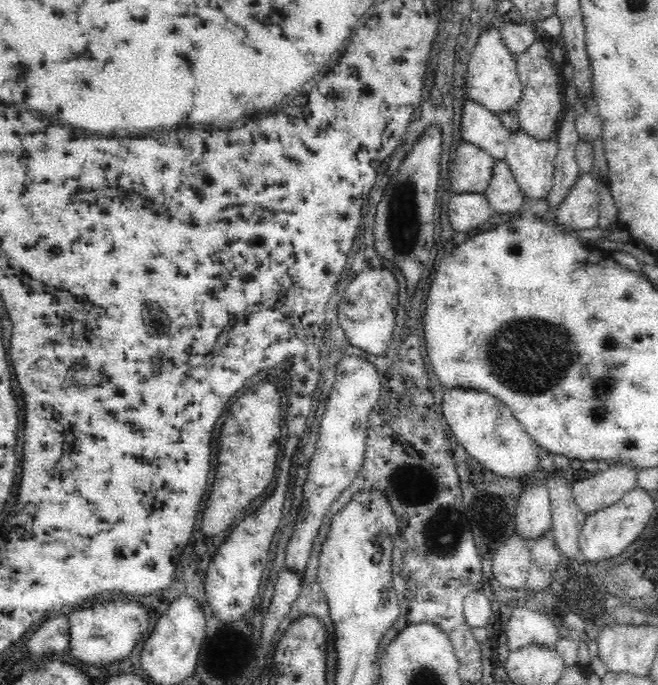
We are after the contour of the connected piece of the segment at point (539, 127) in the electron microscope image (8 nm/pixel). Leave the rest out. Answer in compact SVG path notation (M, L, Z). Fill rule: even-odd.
M534 41L522 54L515 54L519 79L523 84L522 96L518 104L514 108L517 113L520 128L538 140L549 140L556 132L558 126L558 116L562 112L562 104L560 103L560 76L554 71L555 63L551 57L551 53L546 49L542 42Z

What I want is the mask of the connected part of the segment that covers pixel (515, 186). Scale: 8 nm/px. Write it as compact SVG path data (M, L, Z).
M505 159L495 160L485 196L496 214L523 213L521 206L526 197Z

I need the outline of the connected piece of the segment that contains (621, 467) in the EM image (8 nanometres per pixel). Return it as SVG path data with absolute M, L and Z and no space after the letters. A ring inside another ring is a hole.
M614 462L604 465L593 476L571 485L574 500L583 515L592 514L619 501L624 494L637 487L636 472L631 464Z

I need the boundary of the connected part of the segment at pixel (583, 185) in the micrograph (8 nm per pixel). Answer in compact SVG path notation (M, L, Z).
M590 172L580 173L576 178L566 199L557 206L557 219L576 231L598 226L599 200Z

